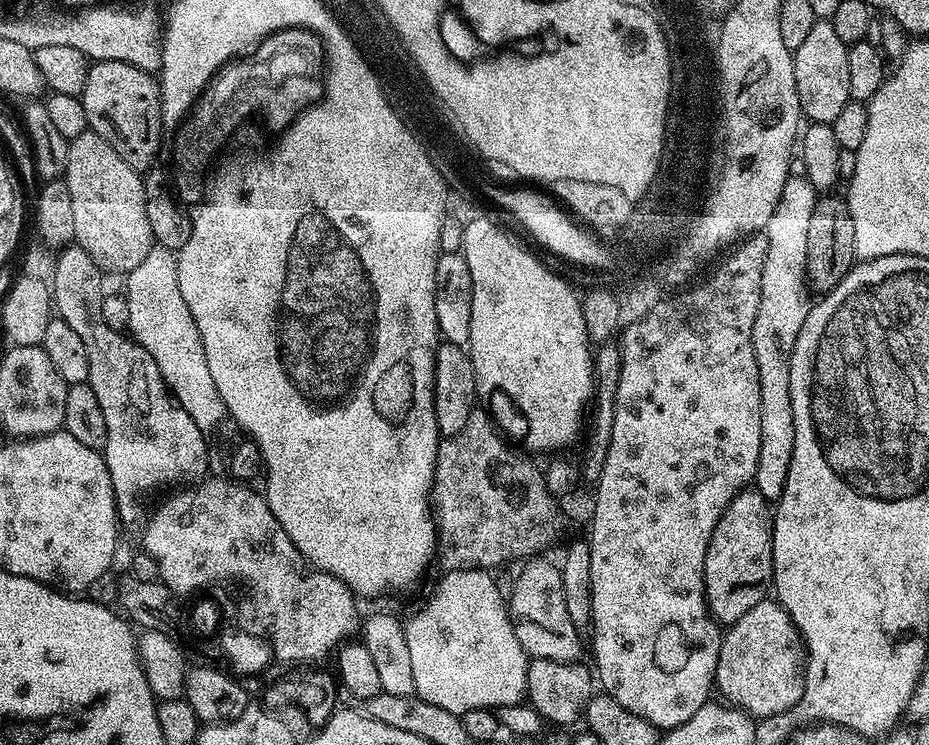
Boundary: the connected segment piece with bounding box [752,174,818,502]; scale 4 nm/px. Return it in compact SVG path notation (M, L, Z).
M789 175L786 186L782 186L782 198L770 218L766 235L768 249L763 267L762 286L758 314L752 327L752 345L754 358L758 362L758 378L762 390L762 446L758 446L758 466L754 487L764 497L775 502L782 498L782 490L786 490L786 474L790 474L790 458L794 458L794 406L790 402L790 358L794 350L794 342L798 342L798 330L802 330L802 322L806 322L806 314L810 307L809 289L806 287L806 226L810 226L810 214L814 210L817 193L812 183L803 175Z

